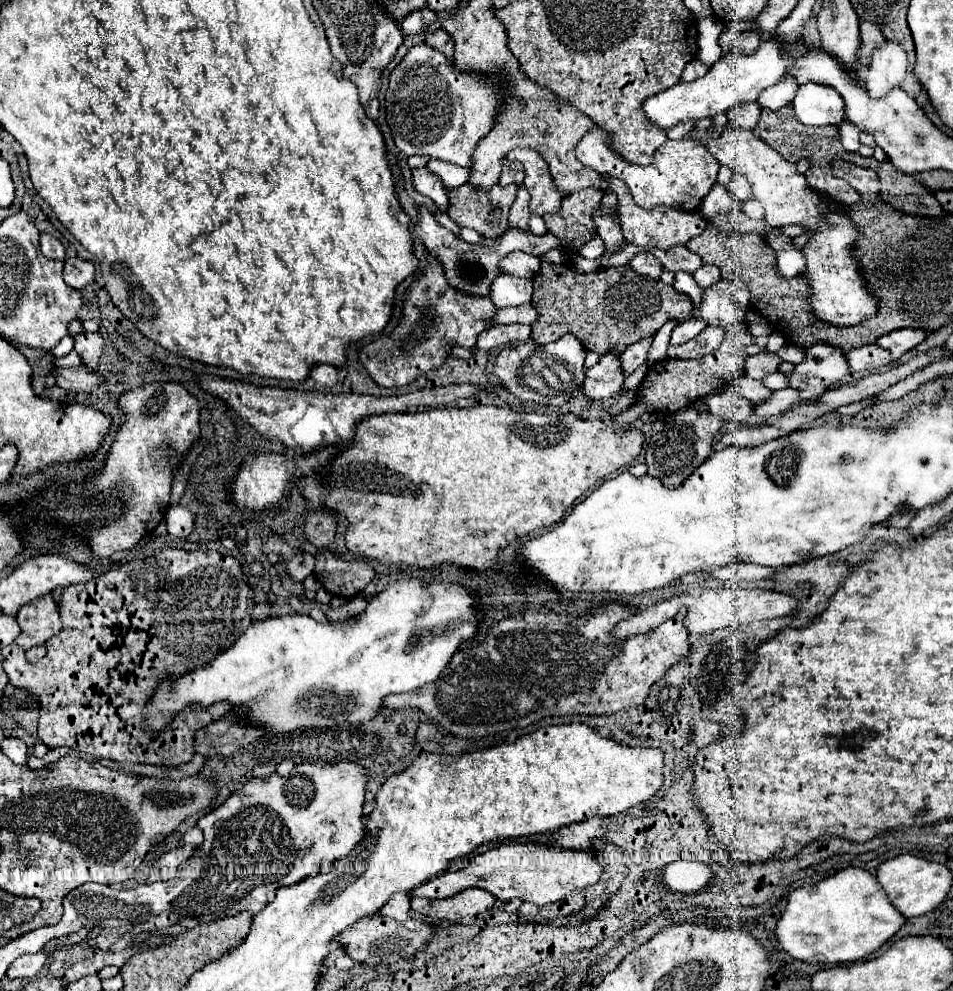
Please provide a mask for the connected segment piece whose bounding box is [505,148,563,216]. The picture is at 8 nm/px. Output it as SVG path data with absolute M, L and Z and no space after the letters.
M515 148L505 154L505 160L519 160L525 166L525 188L531 194L531 212L533 214L553 214L561 208L561 198L551 186L549 164L545 158L531 148Z

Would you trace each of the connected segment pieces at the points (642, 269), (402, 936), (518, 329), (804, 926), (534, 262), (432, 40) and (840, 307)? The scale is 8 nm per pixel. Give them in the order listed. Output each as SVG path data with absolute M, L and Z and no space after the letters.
M639 252L631 262L631 268L643 276L649 276L649 278L659 278L661 276L661 270L663 270L663 264L659 258L655 258L651 252Z
M375 914L375 916L359 918L359 922L355 922L351 928L343 930L335 940L343 946L347 956L357 960L359 964L375 966L375 964L391 964L401 958L413 956L423 944L427 944L431 940L431 934L433 934L433 928L425 920L409 918L405 922L397 922L393 918Z
M497 324L479 336L479 350L493 350L515 342L527 342L531 338L531 326L523 324Z
M843 868L819 882L799 886L777 922L777 940L795 960L809 964L855 962L889 942L907 918L889 902L877 876L863 868Z
M511 252L507 260L501 262L501 270L519 278L535 278L541 270L541 260L527 252Z
M439 28L439 30L429 32L425 38L425 44L437 50L443 50L443 54L447 54L447 58L453 60L453 38L445 30Z
M725 126L719 134L713 128L707 128L705 132L699 132L695 140L701 142L721 164L749 180L755 198L765 208L765 220L769 226L779 228L803 224L807 230L817 228L813 238L803 246L803 254L807 258L811 306L819 320L833 326L853 326L877 310L877 302L867 294L859 268L849 254L849 248L859 238L859 232L855 232L853 222L849 222L851 218L847 218L843 204L835 202L835 206L823 206L815 194L807 194L807 180L803 174L797 174L797 166L779 158L779 154L775 154L775 150L771 150L751 130Z

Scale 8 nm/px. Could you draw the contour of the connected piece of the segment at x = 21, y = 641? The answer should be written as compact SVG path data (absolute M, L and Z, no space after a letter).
M45 594L22 606L17 614L21 634L17 636L17 646L29 650L31 646L47 642L47 638L57 636L63 630L57 604L53 594Z

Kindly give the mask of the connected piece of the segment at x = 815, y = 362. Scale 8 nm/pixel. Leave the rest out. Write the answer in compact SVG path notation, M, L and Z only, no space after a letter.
M817 342L807 350L805 360L793 368L787 380L791 388L799 390L803 402L815 402L847 372L849 364L843 350L827 342Z

